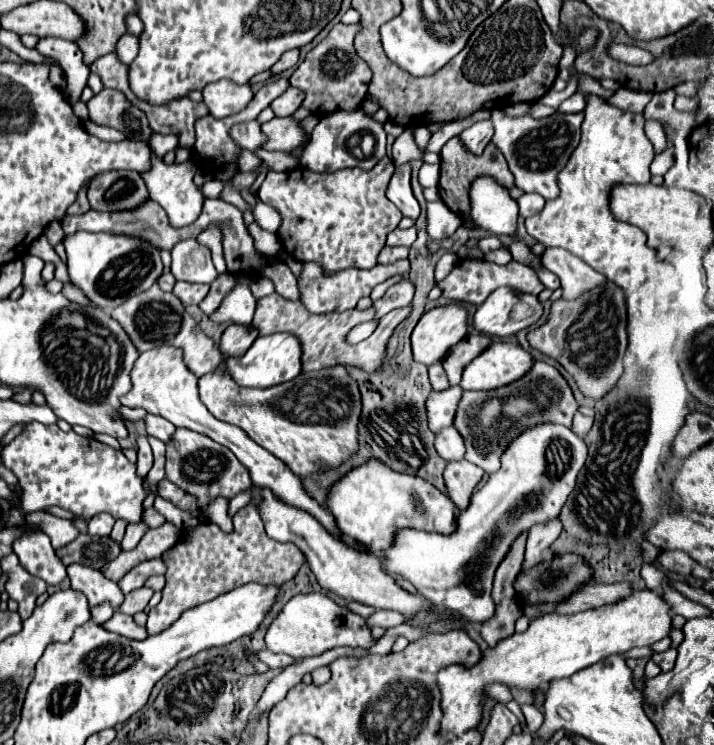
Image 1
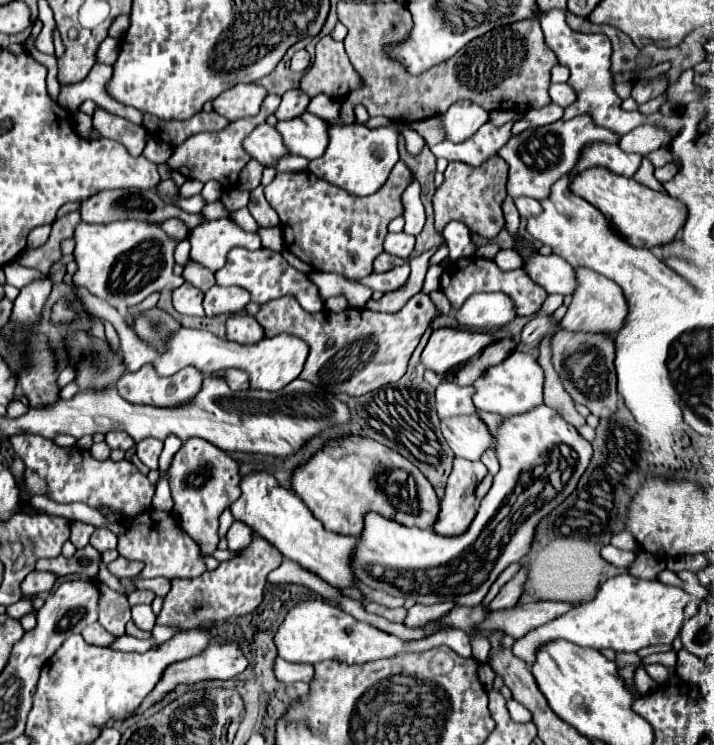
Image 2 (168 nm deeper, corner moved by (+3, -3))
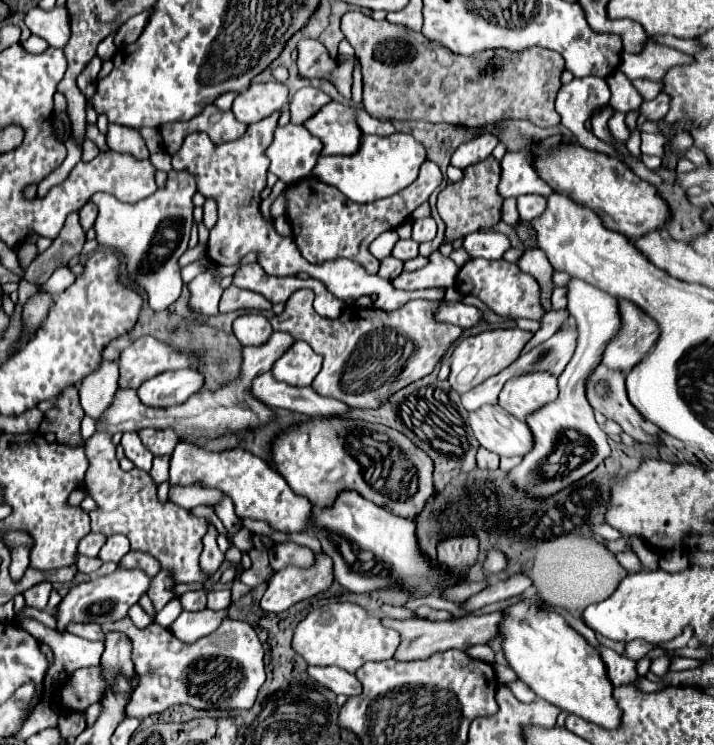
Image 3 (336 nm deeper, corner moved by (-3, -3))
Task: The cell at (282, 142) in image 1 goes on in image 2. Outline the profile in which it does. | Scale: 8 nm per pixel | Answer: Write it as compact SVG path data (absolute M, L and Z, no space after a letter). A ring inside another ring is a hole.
M303 113L291 121L279 121L277 131L283 135L291 153L309 161L317 159L327 149L329 125L313 113Z

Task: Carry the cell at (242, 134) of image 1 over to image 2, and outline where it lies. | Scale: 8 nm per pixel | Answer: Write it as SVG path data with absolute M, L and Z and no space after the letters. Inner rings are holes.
M263 123L249 137L245 137L243 147L253 159L257 159L265 167L275 167L281 157L289 155L289 149L285 147L281 133L277 133L277 129L267 123Z

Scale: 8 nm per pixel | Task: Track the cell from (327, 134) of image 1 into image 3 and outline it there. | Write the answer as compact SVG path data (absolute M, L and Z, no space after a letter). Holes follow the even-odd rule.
M393 133L387 137L361 135L357 153L321 157L313 169L313 175L337 187L345 197L355 203L371 203L389 195L395 195L403 187L411 185L417 177L419 165L425 161L425 149L407 133Z

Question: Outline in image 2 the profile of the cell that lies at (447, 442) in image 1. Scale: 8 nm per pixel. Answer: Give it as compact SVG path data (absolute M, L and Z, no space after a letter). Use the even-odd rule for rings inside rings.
M477 413L443 419L441 433L445 437L445 443L457 457L465 457L471 461L481 459L481 455L489 447L495 447L495 439L489 427L479 419Z

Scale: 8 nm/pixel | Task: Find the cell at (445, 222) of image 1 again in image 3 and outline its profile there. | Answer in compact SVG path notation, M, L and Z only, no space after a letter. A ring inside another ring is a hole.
M475 231L463 237L463 249L471 259L501 259L509 247L509 239L495 231Z

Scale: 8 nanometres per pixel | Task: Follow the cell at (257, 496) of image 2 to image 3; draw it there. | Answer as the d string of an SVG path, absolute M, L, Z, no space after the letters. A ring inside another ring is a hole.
M179 441L173 455L171 455L171 471L169 471L171 483L187 483L195 485L201 483L205 487L213 487L229 495L235 503L235 513L239 519L255 519L265 521L273 531L281 533L303 533L313 523L313 505L291 491L287 481L269 467L263 459L243 451L223 451L223 453L207 453L191 443Z

